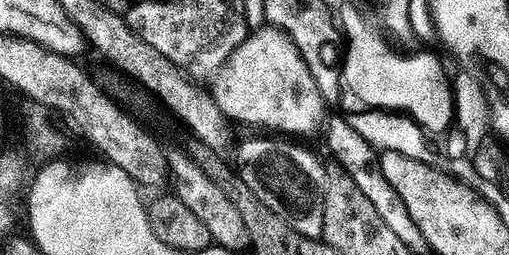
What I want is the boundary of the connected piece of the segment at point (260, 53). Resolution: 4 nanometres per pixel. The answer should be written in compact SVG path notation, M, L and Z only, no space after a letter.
M260 26L253 34L245 35L244 40L230 54L228 61L223 64L214 77L216 85L210 88L218 110L227 116L229 121L241 120L244 124L253 124L256 128L273 128L273 133L288 134L293 132L293 137L304 138L315 130L324 114L324 100L321 85L312 76L308 63L297 48L296 41L287 31L271 26Z

